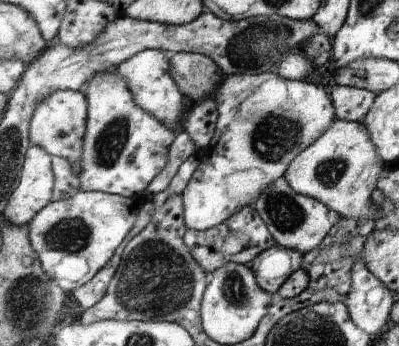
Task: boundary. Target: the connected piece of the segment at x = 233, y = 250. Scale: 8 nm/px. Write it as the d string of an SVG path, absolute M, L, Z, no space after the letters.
M254 206L244 207L242 211L234 213L223 224L210 230L187 229L187 235L184 236L184 241L187 242L187 246L192 250L192 255L196 258L196 261L199 261L200 265L203 265L209 276L223 262L250 264L260 253L264 253L266 249L270 249L272 245L276 245L277 243L271 230L268 229L264 218L256 211Z

